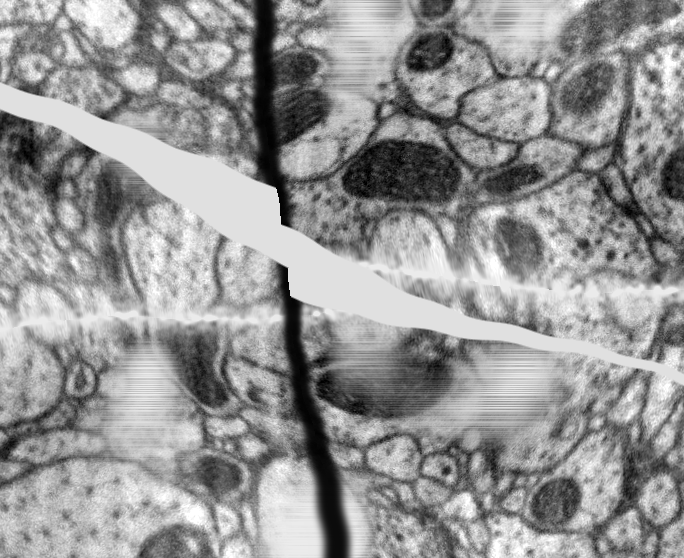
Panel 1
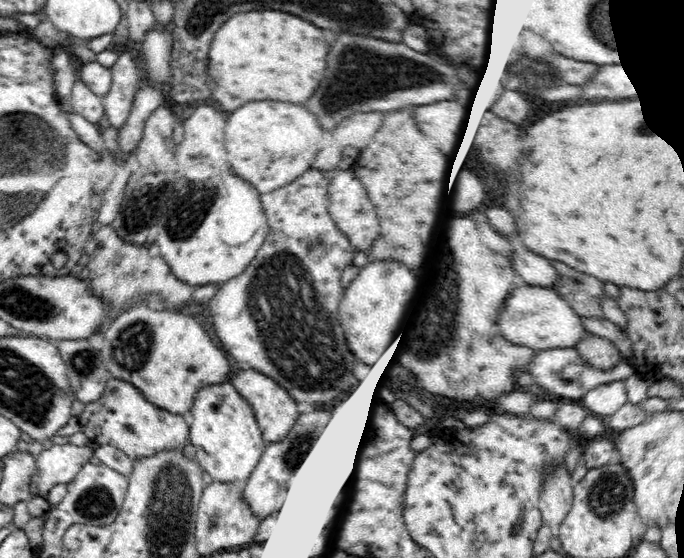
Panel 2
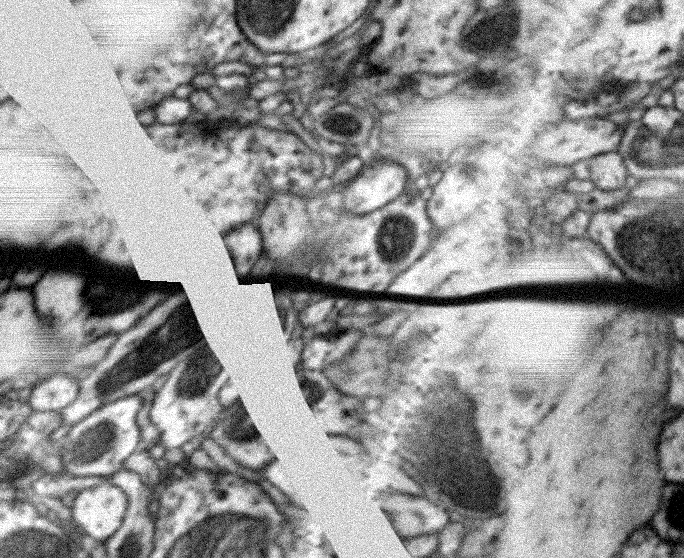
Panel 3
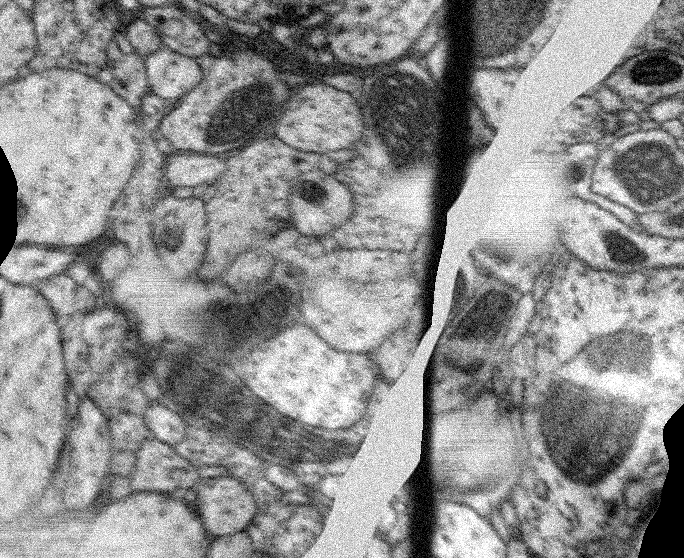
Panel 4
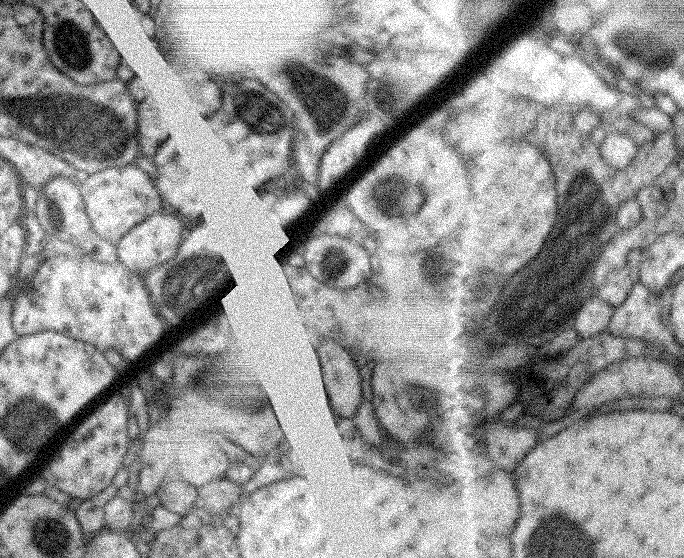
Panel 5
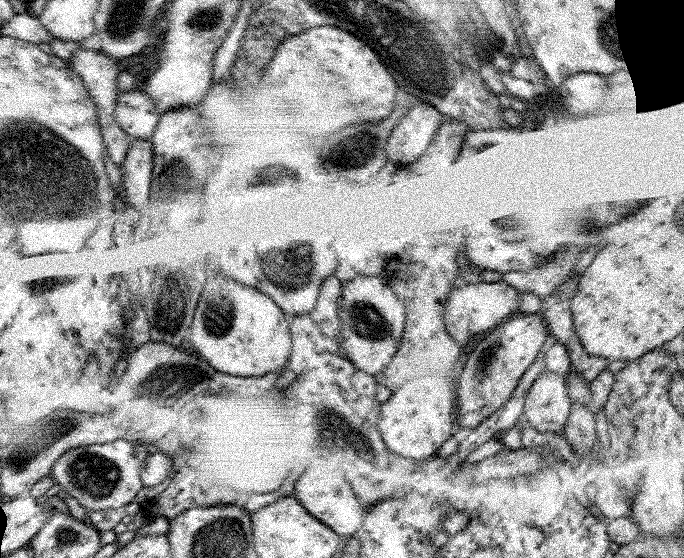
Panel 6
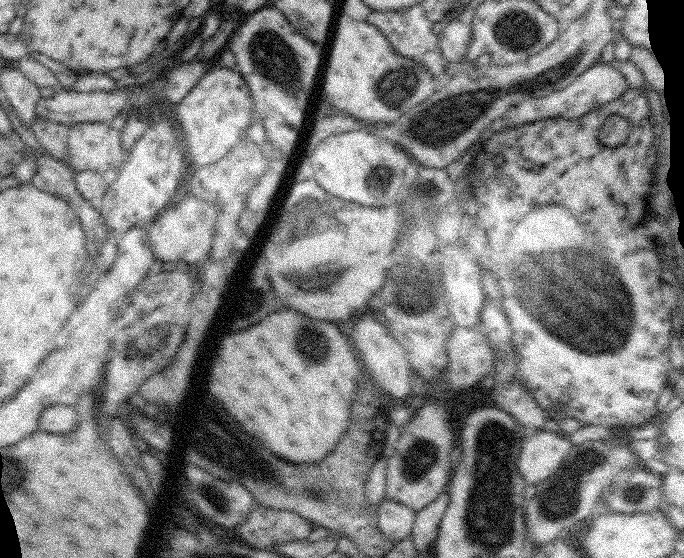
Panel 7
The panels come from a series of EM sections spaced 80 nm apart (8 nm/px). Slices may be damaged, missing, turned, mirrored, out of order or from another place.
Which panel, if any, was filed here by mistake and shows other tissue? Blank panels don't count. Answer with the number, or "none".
3

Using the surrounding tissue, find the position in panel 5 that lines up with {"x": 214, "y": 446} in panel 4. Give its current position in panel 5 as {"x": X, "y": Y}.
{"x": 605, "y": 275}

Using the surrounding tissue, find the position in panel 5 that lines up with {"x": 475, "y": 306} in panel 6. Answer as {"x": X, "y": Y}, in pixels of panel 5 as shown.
{"x": 333, "y": 361}

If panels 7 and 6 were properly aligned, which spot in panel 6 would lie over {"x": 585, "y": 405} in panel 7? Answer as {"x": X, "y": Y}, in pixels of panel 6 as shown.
{"x": 27, "y": 58}

